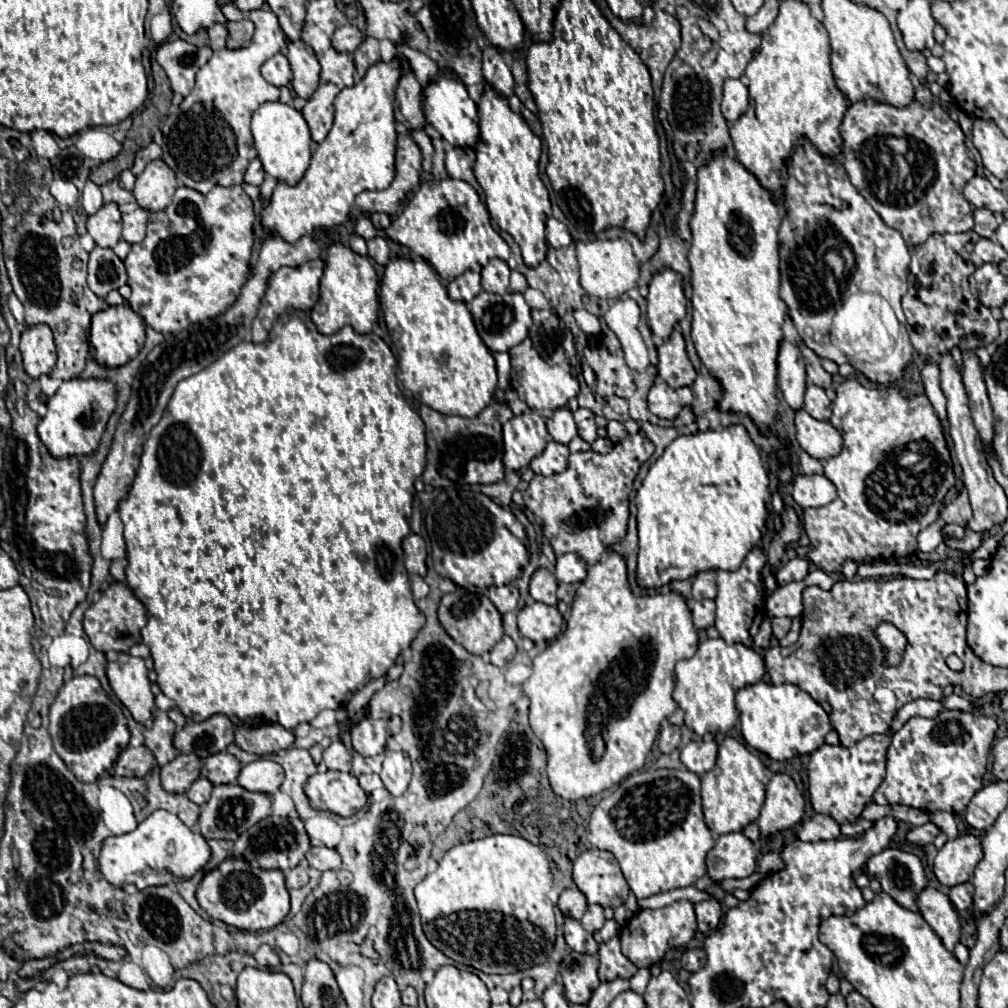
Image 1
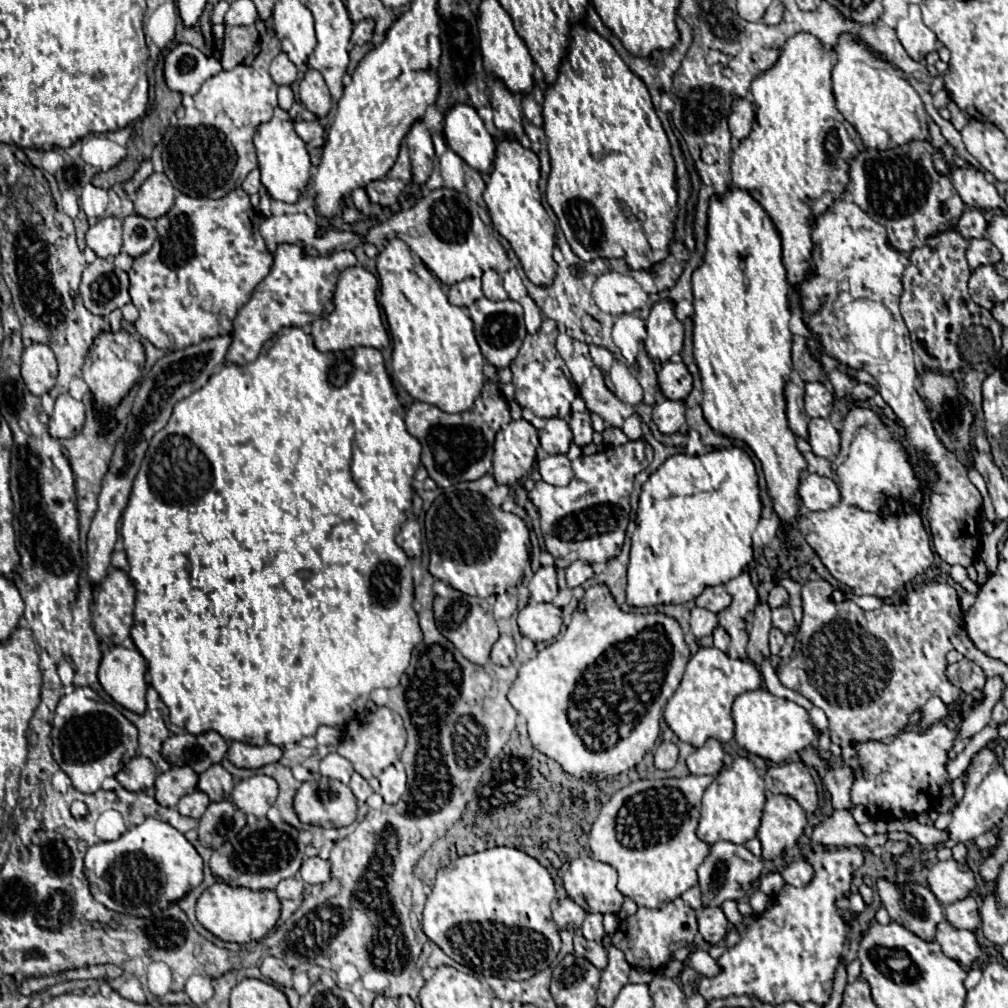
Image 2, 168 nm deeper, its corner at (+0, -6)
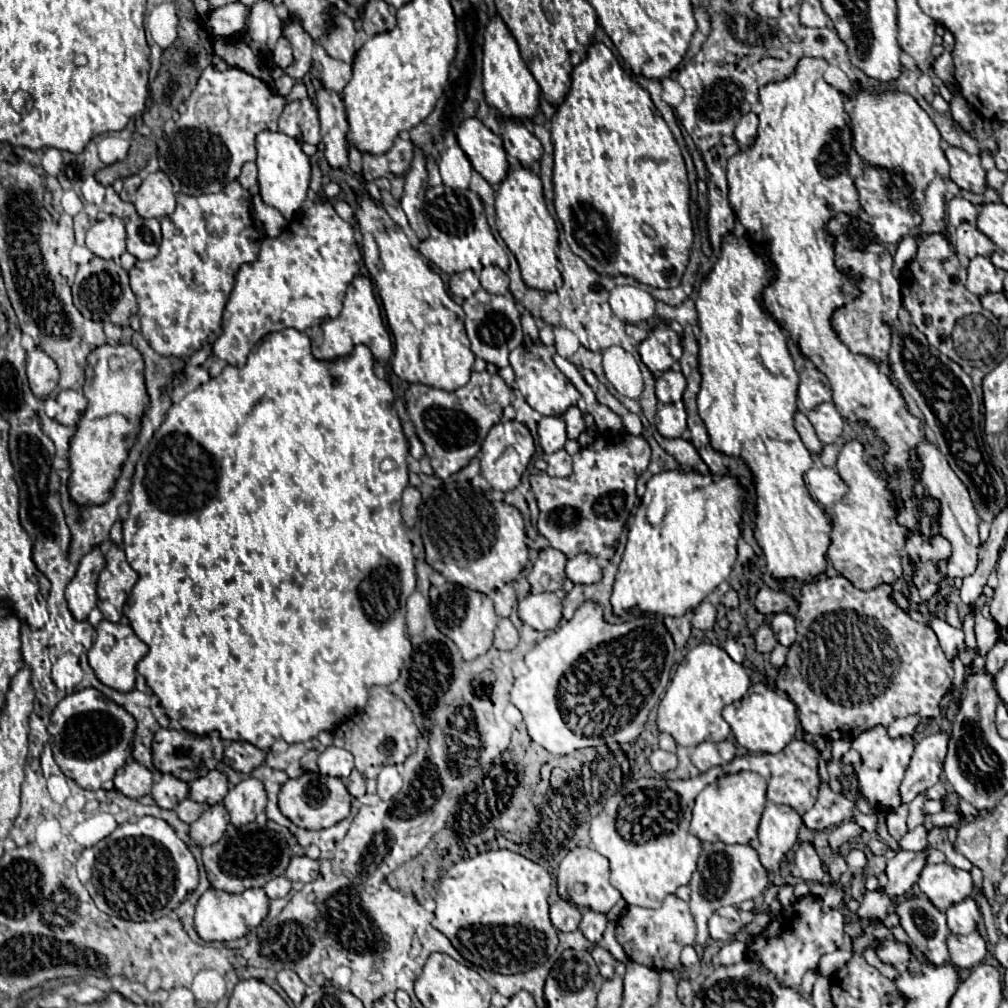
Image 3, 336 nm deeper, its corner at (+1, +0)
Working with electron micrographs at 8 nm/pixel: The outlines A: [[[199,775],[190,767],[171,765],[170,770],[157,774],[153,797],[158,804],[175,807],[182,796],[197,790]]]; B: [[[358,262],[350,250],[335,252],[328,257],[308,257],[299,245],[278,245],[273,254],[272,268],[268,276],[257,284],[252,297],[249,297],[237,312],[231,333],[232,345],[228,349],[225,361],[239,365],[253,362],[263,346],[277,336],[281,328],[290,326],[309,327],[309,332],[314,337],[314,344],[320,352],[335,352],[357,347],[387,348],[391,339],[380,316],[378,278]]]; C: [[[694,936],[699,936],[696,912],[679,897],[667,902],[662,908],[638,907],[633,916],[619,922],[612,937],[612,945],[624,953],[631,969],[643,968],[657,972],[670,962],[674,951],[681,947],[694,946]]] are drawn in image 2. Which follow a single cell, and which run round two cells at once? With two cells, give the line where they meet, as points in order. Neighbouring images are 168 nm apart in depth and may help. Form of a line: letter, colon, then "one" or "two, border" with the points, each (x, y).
A: one
B: two, border (357, 264), (346, 267), (337, 276), (332, 293), (333, 309), (314, 319), (309, 327)
C: one

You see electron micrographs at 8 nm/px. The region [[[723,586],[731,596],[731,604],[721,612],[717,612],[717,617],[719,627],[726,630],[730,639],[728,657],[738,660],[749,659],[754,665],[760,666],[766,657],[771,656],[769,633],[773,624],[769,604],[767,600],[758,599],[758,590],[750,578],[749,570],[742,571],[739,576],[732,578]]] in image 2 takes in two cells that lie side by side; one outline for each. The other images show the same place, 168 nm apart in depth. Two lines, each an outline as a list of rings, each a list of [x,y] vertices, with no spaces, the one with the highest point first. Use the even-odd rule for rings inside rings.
[[[749,570],[742,571],[739,576],[732,578],[723,586],[731,596],[731,604],[721,612],[717,612],[717,617],[719,627],[726,630],[730,639],[728,657],[746,660],[754,610],[759,601],[758,590],[750,578]]]
[[[767,600],[757,601],[754,610],[753,628],[746,648],[748,659],[754,665],[760,666],[766,657],[771,656],[769,633],[772,627],[771,609]]]

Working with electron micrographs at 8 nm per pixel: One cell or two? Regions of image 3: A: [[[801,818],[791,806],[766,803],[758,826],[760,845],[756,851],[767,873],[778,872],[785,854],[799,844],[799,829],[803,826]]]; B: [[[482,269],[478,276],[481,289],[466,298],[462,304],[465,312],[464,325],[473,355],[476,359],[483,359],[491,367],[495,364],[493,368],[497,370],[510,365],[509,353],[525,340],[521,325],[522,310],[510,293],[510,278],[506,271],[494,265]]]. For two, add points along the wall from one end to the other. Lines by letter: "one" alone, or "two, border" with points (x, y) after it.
A: one
B: two, border (481, 287), (490, 293), (503, 295), (510, 293)

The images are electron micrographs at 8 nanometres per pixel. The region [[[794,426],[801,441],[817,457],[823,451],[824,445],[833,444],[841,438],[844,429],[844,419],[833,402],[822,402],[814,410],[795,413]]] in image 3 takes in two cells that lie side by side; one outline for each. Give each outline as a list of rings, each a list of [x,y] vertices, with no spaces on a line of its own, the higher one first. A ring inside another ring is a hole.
[[[822,402],[814,410],[805,412],[811,422],[819,441],[823,445],[830,445],[841,438],[844,429],[844,419],[833,402]]]
[[[799,409],[798,412],[795,413],[794,426],[801,441],[803,441],[807,450],[811,452],[811,455],[817,457],[818,454],[821,454],[824,445],[819,441],[819,437],[817,436],[811,422],[807,419],[805,411]]]

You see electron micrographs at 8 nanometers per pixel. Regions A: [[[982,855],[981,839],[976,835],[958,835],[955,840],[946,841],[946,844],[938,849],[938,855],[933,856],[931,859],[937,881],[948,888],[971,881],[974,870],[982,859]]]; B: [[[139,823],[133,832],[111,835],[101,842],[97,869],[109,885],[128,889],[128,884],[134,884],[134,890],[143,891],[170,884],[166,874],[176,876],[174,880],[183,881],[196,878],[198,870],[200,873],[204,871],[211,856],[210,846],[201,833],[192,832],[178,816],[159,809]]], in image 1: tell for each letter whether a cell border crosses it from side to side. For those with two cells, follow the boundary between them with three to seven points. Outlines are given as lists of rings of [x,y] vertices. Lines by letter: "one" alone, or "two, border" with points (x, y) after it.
A: one
B: one

